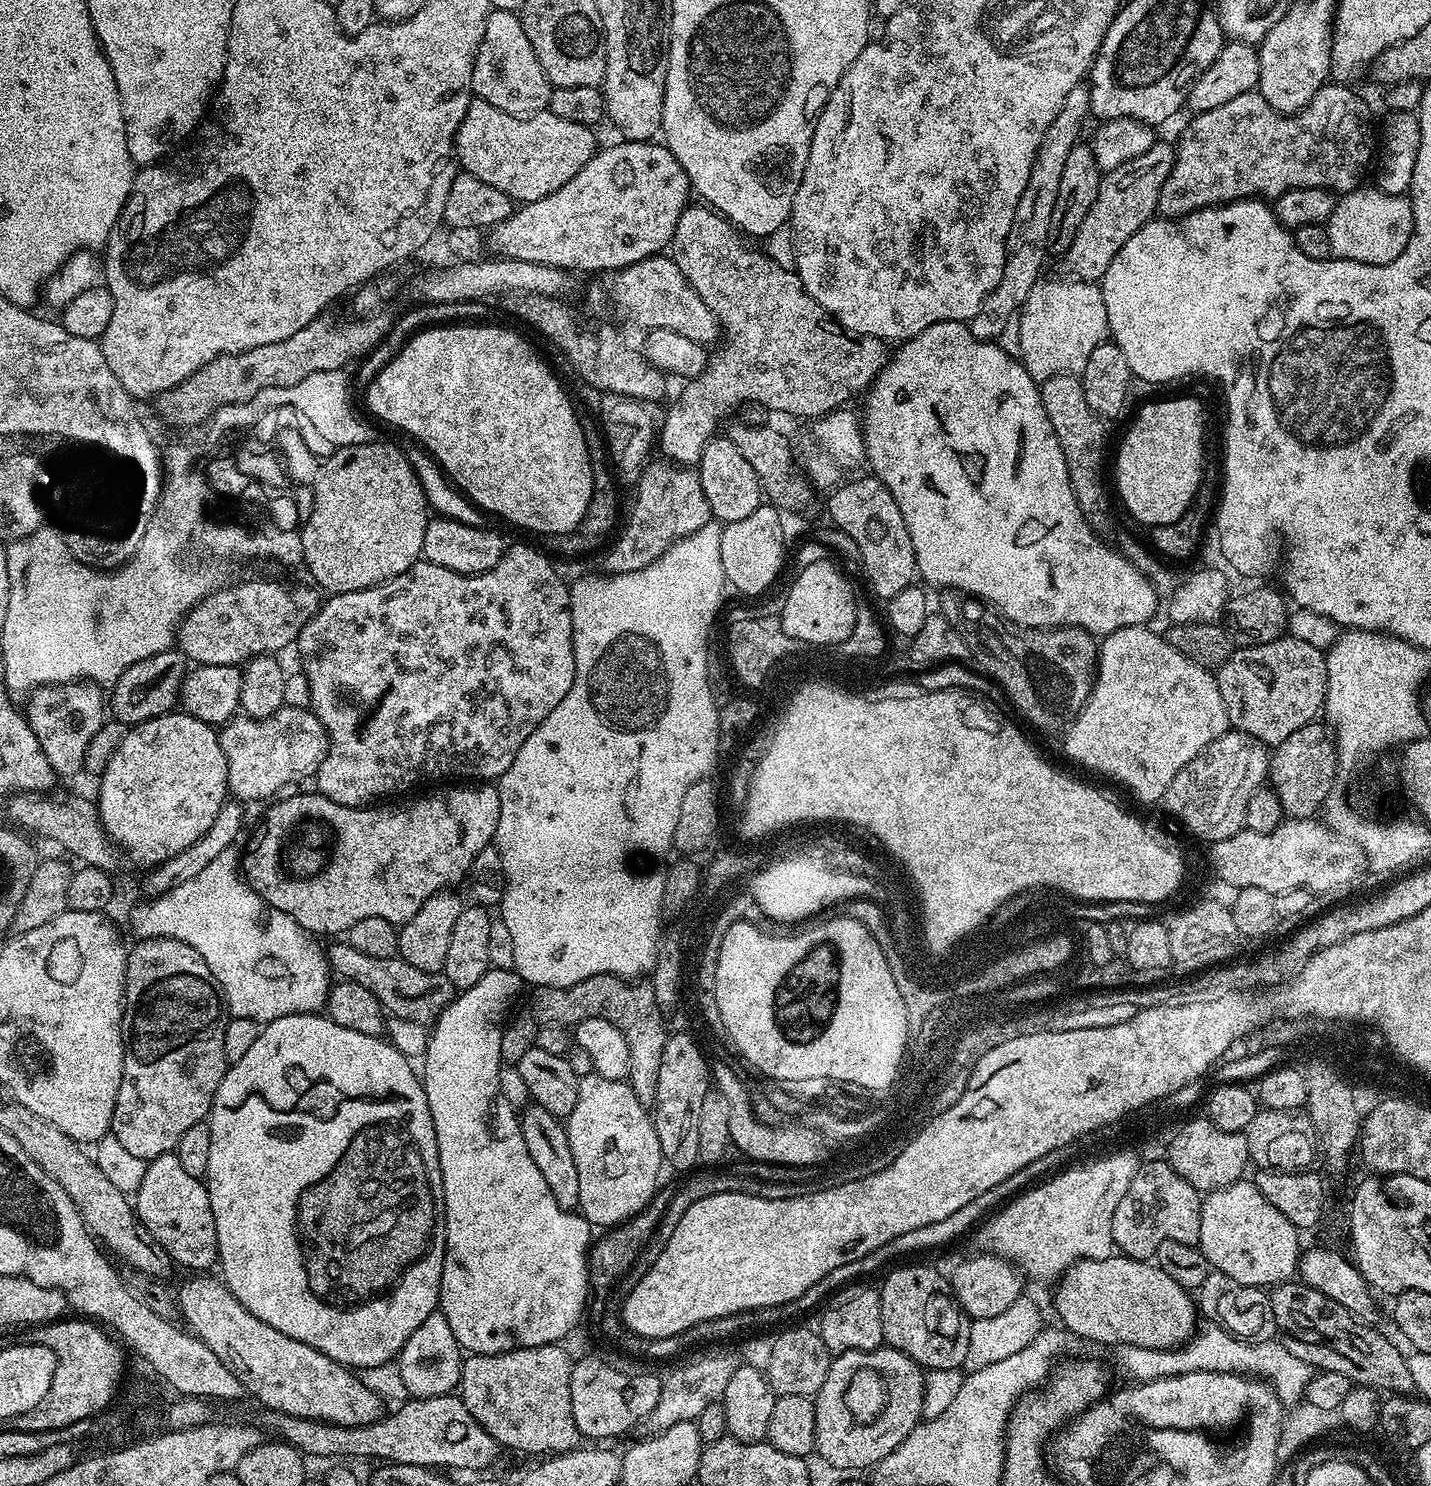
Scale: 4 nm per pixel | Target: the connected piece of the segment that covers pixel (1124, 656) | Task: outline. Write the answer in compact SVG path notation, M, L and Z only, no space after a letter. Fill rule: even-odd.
M1137 626L1114 630L1099 641L1092 695L1063 729L1064 752L1074 763L1092 772L1113 776L1138 799L1160 802L1178 770L1206 750L1206 746L1210 746L1210 742L1223 732L1229 731L1230 725L1215 675L1178 654L1178 650L1174 650L1161 633L1159 636L1150 629L1148 626Z

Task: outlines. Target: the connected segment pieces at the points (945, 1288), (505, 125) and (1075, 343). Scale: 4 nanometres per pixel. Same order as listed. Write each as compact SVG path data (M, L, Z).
M912 1264L909 1268L896 1268L884 1280L884 1285L879 1285L880 1301L882 1302L882 1334L884 1335L884 1344L889 1348L896 1348L902 1354L906 1354L914 1363L920 1365L924 1370L950 1370L951 1368L964 1368L966 1362L966 1350L970 1350L970 1330L972 1329L972 1320L965 1312L960 1309L960 1304L952 1294L952 1286L947 1275L935 1272L932 1268L927 1268L924 1264Z
M476 98L456 131L454 156L463 171L494 186L494 190L502 190L502 194L506 194L513 202L529 204L566 186L566 182L570 182L570 178L574 178L574 174L578 174L578 170L590 162L590 158L598 151L594 133L592 128L578 122L566 122L566 118L558 118L558 114L547 110L534 112L531 116L511 116L498 110L498 106L490 106L490 102Z
M1041 279L1033 286L1018 313L1020 352L1018 359L1037 382L1058 374L1083 372L1090 354L1109 339L1108 315L1101 285L1086 280Z

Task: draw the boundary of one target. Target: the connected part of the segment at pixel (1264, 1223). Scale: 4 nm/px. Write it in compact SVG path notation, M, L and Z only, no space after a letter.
M1246 1181L1205 1195L1200 1206L1198 1246L1215 1271L1240 1285L1270 1288L1287 1283L1299 1267L1299 1229L1263 1198L1253 1181Z

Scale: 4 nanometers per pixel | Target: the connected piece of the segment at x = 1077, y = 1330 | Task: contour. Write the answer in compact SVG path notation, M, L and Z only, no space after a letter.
M1114 1254L1101 1260L1077 1260L1056 1288L1059 1323L1069 1333L1096 1344L1129 1348L1179 1348L1197 1331L1198 1304L1189 1289L1178 1286L1155 1263Z

